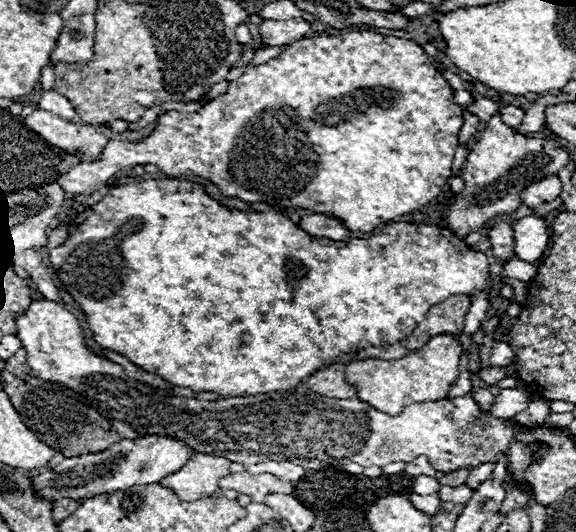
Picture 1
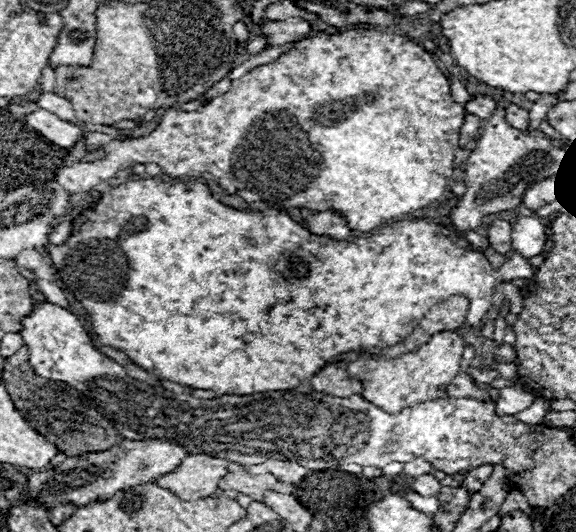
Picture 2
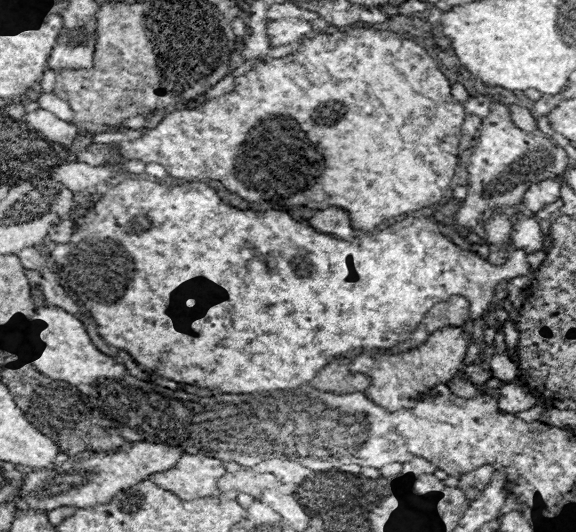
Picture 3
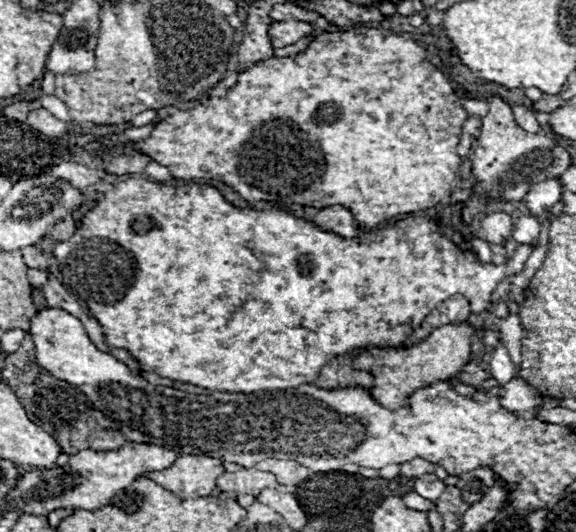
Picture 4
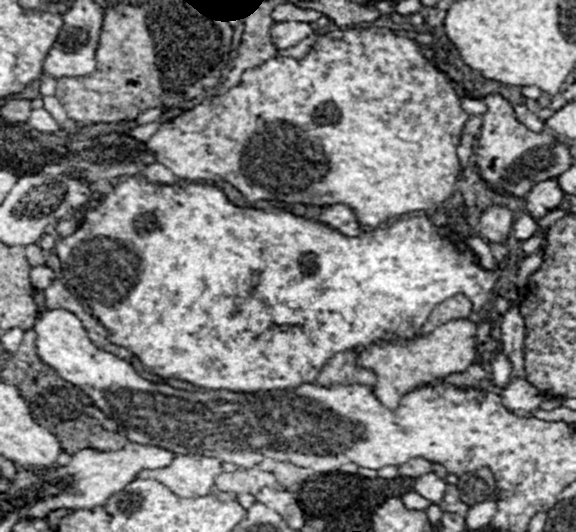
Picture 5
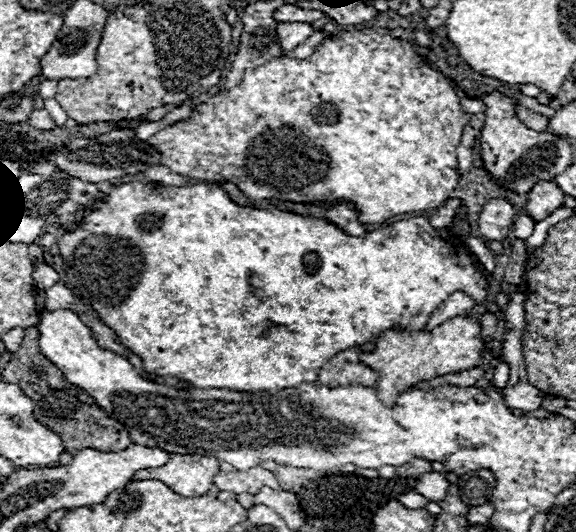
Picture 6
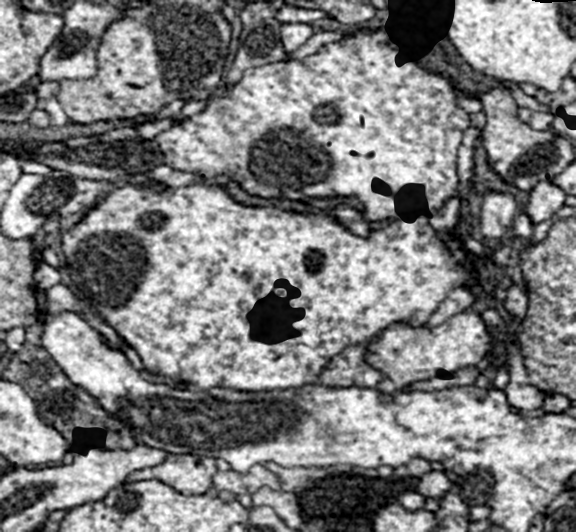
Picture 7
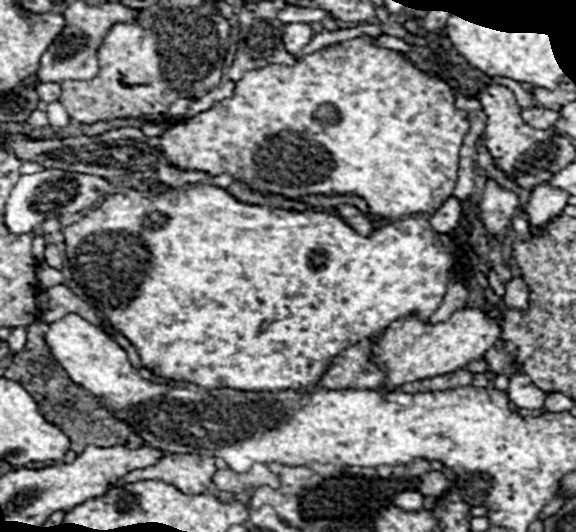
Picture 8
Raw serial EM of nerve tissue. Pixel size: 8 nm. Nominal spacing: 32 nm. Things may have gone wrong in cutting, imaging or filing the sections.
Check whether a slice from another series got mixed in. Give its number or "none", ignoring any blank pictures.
none

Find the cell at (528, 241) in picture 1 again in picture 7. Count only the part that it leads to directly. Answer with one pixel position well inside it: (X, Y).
(522, 226)

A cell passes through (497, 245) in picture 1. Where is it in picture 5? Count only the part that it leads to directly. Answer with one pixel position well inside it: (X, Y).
(496, 222)

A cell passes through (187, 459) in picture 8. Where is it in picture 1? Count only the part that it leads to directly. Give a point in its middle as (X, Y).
(200, 478)

